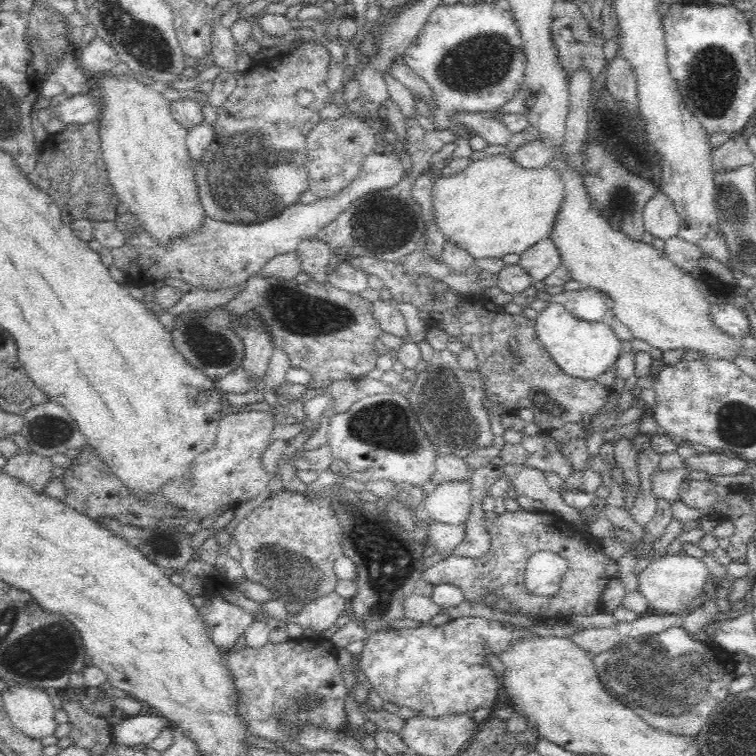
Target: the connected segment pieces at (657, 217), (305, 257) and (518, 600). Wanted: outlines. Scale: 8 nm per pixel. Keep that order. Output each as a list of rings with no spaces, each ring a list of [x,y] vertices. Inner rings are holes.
[[[661,190],[646,203],[643,225],[648,234],[660,240],[668,240],[678,232],[679,214],[673,202]]]
[[[306,239],[298,244],[295,253],[301,262],[301,268],[308,273],[310,280],[328,283],[330,260],[333,252],[330,247],[318,239]]]
[[[521,506],[516,512],[496,514],[494,511],[485,514],[484,525],[490,534],[492,546],[484,558],[470,559],[464,556],[448,556],[445,560],[423,570],[421,578],[429,585],[450,583],[458,586],[465,592],[465,598],[470,601],[482,602],[484,588],[497,590],[507,602],[513,602],[516,607],[522,608],[524,613],[534,615],[540,613],[552,617],[566,619],[566,614],[592,615],[604,611],[602,592],[612,579],[606,573],[606,566],[612,560],[608,559],[596,546],[592,546],[586,538],[576,536],[568,524],[560,518],[544,512],[529,512]],[[538,550],[548,550],[568,561],[568,570],[562,578],[558,593],[558,606],[548,606],[541,596],[528,592],[524,586],[524,568],[528,558]]]

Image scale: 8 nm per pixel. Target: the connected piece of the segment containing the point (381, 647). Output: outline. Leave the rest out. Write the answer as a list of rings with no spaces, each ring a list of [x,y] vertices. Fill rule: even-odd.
[[[465,613],[441,626],[423,624],[416,628],[400,628],[398,625],[389,626],[385,630],[378,628],[374,632],[368,632],[368,636],[362,641],[359,668],[389,708],[402,708],[402,713],[408,711],[409,715],[413,715],[416,712],[433,719],[464,712],[473,713],[477,708],[491,707],[499,689],[499,680],[496,680],[495,671],[484,658],[483,647],[487,646],[492,652],[496,652],[496,648],[505,648],[509,638],[516,633],[525,632],[490,622],[486,618],[469,617]]]

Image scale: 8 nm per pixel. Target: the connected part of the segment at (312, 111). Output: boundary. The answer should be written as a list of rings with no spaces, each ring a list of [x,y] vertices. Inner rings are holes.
[[[306,42],[290,54],[264,60],[262,64],[266,66],[250,66],[246,74],[240,73],[236,87],[217,108],[213,142],[194,166],[199,201],[206,216],[226,222],[262,222],[292,205],[305,192],[304,156],[308,134],[320,122],[322,110],[332,103],[331,93],[326,86],[330,63],[331,55],[326,46],[320,42]],[[300,90],[312,92],[313,100],[309,105],[298,103],[296,94]]]

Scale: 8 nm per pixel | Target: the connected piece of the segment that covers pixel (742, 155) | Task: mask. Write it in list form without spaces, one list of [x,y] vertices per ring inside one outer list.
[[[736,132],[730,136],[730,140],[712,149],[712,158],[716,162],[713,163],[713,168],[732,170],[744,164],[753,164],[755,155],[750,152],[748,138],[741,132]]]

